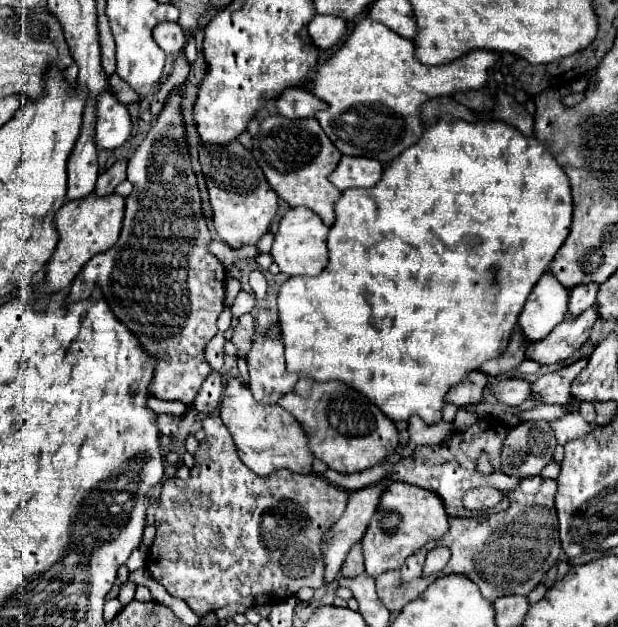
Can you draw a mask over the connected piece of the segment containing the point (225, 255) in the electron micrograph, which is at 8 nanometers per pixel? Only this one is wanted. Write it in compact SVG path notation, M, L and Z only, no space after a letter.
M215 237L209 243L209 253L213 253L225 265L225 269L229 269L239 259L247 259L247 257L253 257L255 259L257 257L255 247L239 247L239 249L233 249L233 247L229 247L227 243L223 243L223 241L215 239Z

